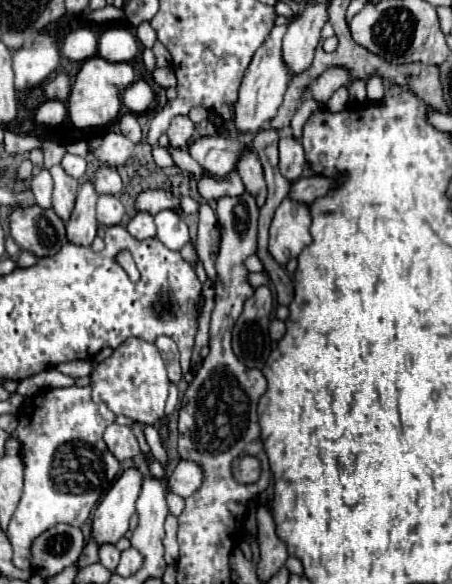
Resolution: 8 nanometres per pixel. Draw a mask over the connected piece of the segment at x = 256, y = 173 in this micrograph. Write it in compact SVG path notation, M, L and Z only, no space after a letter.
M246 153L240 161L238 161L238 175L242 177L246 191L250 195L254 195L258 207L264 205L266 201L266 181L264 181L264 171L262 165L258 161L258 157L254 153Z

